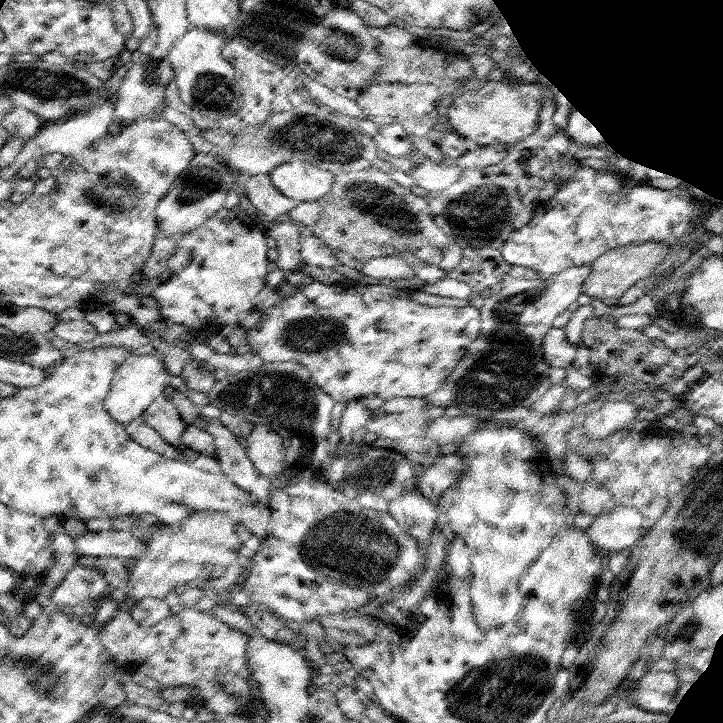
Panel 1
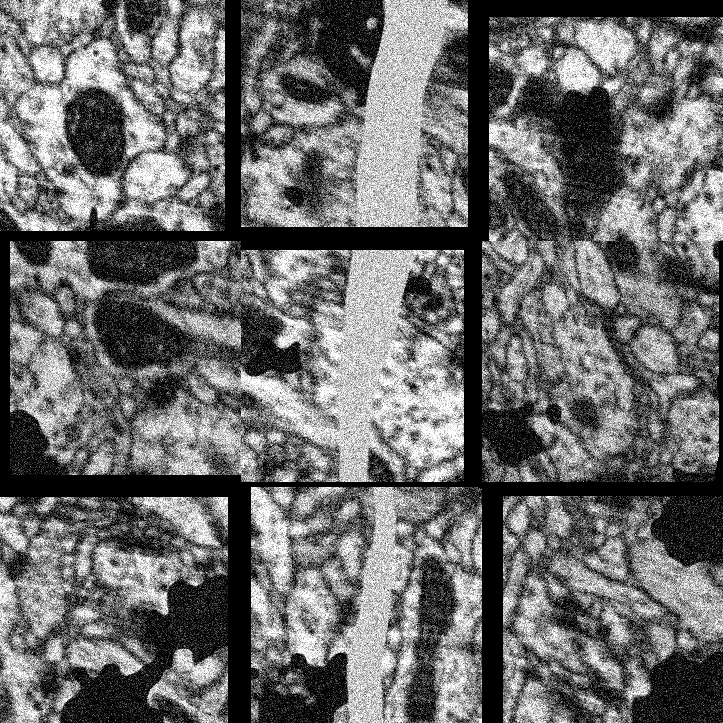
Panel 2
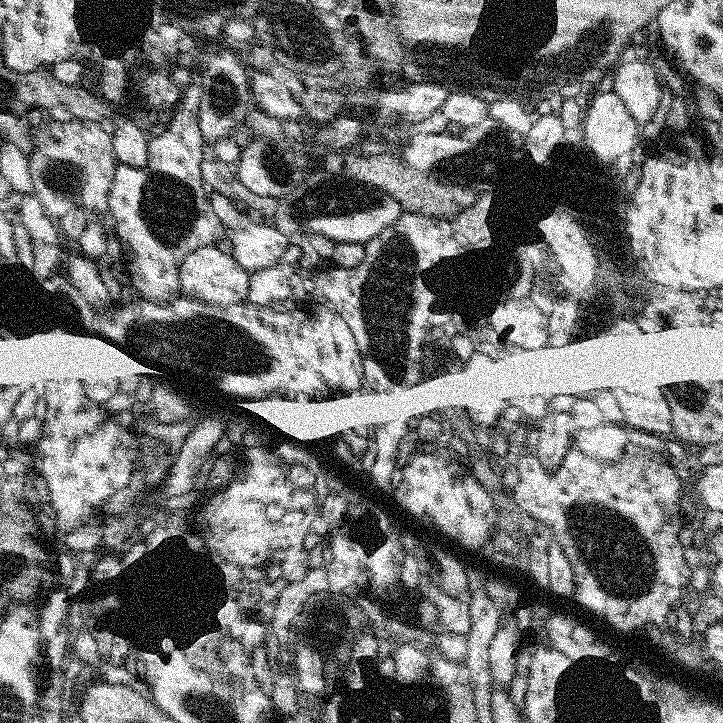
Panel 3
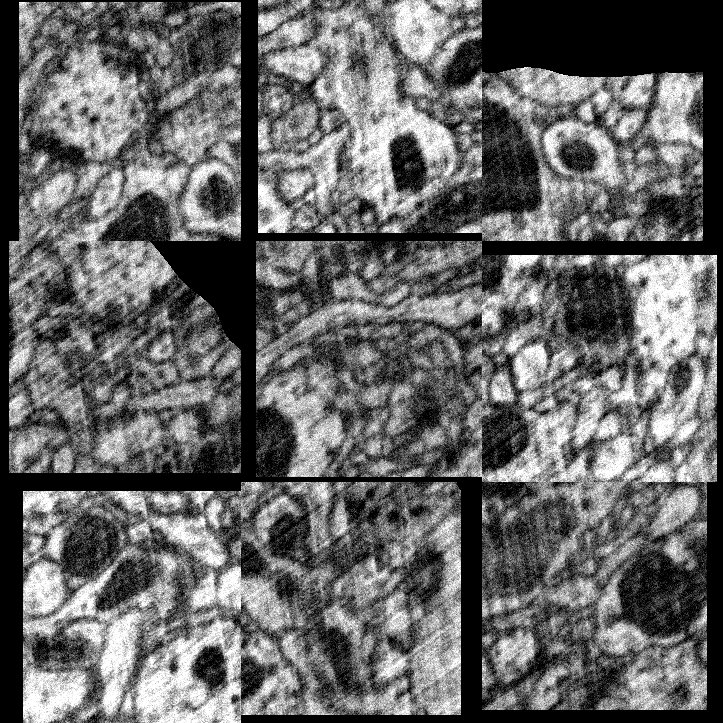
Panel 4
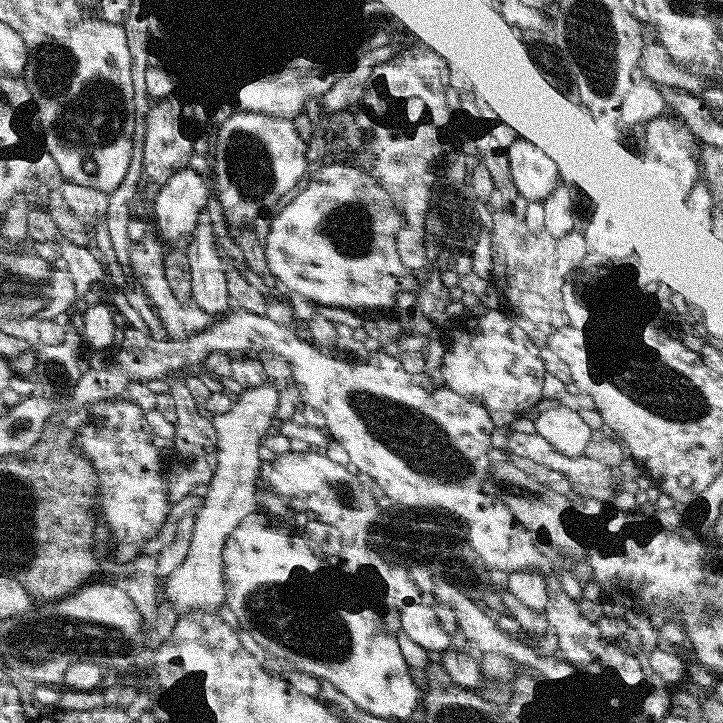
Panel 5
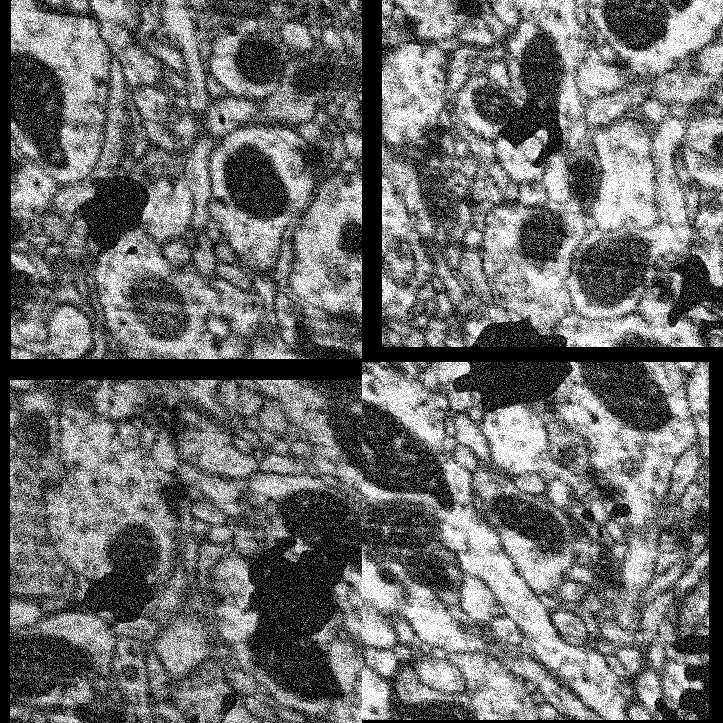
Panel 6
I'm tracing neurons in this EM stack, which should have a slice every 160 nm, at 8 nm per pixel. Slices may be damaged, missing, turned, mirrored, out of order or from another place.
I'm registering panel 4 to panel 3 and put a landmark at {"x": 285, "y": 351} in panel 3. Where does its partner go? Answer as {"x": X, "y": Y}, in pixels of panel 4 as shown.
{"x": 384, "y": 119}

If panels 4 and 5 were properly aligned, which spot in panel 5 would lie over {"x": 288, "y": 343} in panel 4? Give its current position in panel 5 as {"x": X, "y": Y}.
{"x": 182, "y": 565}

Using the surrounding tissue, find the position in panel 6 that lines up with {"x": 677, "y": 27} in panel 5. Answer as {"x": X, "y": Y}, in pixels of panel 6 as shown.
{"x": 630, "y": 46}

